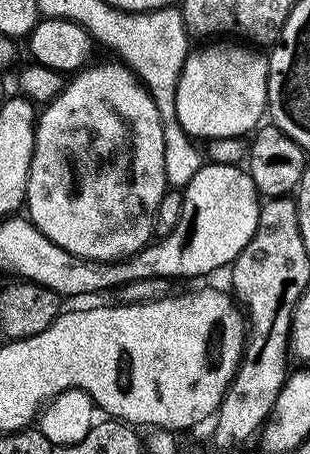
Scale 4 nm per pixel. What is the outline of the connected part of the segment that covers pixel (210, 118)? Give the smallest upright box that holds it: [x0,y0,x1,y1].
[177,43,269,141]

